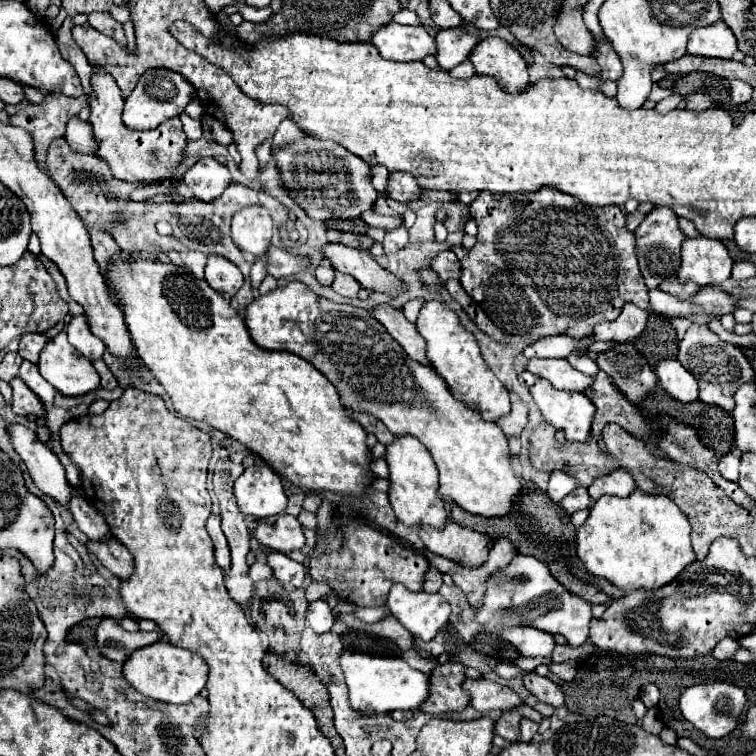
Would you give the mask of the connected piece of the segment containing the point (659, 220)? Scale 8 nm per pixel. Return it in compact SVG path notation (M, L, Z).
M655 207L645 221L635 229L637 237L637 259L639 259L639 269L645 277L645 283L649 289L659 287L659 283L667 277L675 277L677 267L679 267L679 245L685 239L685 235L679 231L677 225L677 215L667 209L667 207Z

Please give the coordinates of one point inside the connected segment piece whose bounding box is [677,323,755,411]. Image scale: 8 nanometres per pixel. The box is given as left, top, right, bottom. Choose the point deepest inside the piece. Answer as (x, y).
(715, 364)

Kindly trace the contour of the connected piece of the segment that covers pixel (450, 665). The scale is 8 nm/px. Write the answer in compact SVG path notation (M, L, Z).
M453 661L439 665L431 675L431 697L423 703L423 711L427 713L443 713L443 711L461 711L463 705L463 689L461 681L465 679L465 667Z

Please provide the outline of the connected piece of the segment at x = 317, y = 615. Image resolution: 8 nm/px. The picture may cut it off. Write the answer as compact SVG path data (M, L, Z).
M319 599L319 601L309 603L307 623L309 623L311 629L317 631L317 633L327 633L327 631L331 631L333 613L331 613L331 607L327 605L327 601L321 601L321 599Z

